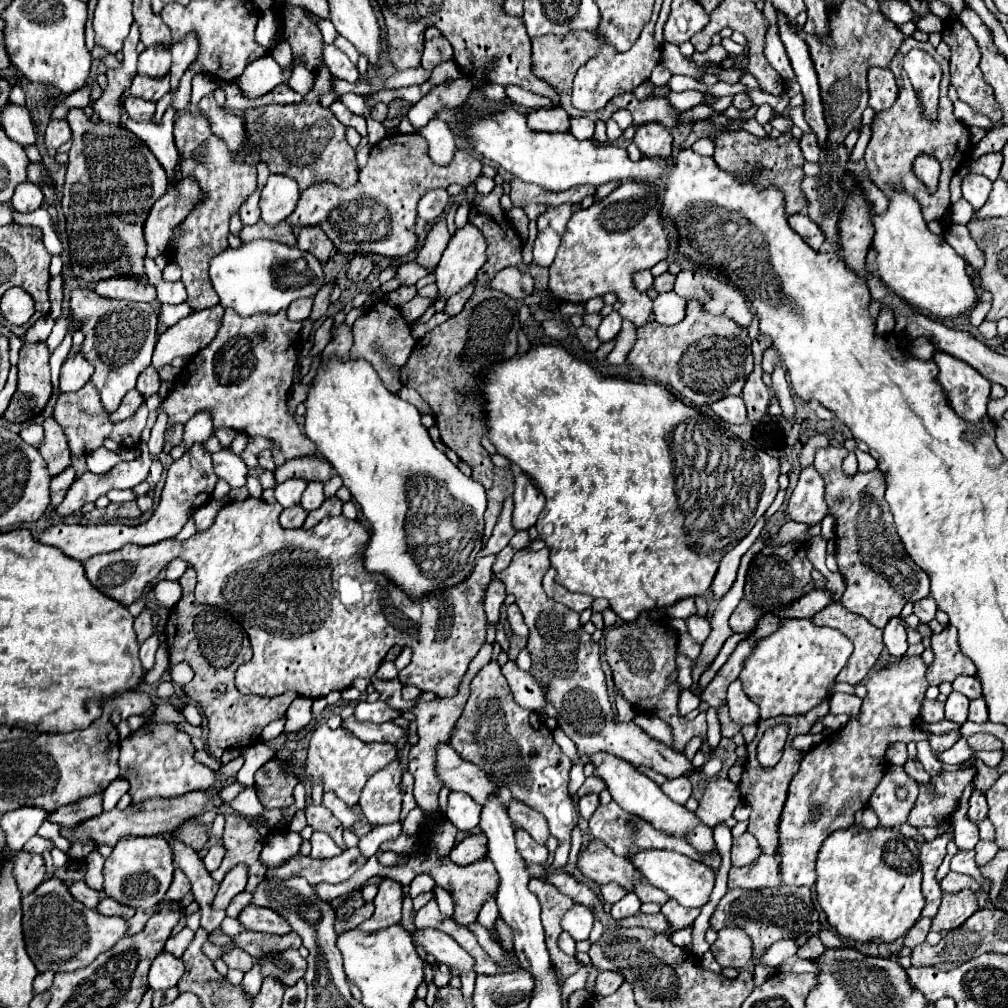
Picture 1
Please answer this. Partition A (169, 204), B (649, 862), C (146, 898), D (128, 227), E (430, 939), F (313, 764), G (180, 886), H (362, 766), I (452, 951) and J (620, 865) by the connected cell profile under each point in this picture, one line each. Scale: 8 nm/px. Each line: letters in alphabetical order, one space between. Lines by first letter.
A
B
C
D
E I
F H
G
J

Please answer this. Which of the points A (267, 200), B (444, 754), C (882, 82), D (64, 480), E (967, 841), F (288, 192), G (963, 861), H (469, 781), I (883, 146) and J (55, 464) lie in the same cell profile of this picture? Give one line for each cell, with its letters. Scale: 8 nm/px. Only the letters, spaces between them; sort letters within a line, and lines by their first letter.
A F
B H
C
D
E
G
I
J

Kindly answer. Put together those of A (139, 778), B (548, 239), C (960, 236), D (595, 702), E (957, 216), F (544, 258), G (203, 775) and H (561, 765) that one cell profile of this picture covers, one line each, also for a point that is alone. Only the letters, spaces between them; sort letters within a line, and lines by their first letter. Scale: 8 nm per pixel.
A G
B F
C
D
E
H

